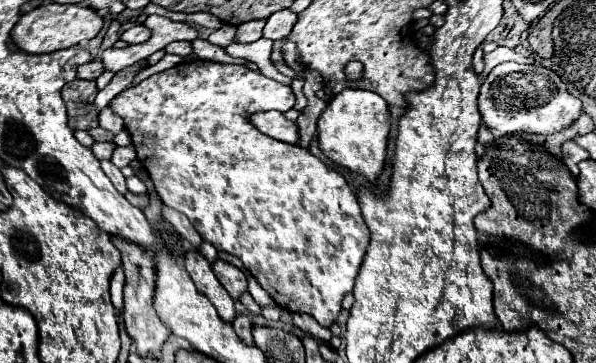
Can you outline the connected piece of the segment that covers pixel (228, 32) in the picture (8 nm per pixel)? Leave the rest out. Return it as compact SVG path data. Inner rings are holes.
M224 24L220 30L216 30L216 32L212 32L212 34L210 34L208 42L216 44L216 46L220 46L220 48L226 48L228 44L232 44L232 42L234 42L234 34L236 34L236 28L234 28L234 26Z

